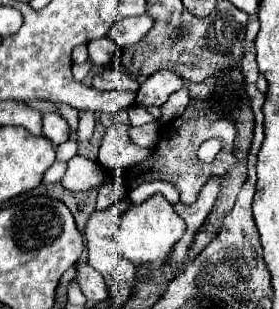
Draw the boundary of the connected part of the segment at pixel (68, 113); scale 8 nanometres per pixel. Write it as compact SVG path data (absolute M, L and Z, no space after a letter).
M53 103L53 105L57 107L59 115L71 123L71 133L75 133L77 131L77 111L73 107L67 107L67 105L57 105L57 103Z

